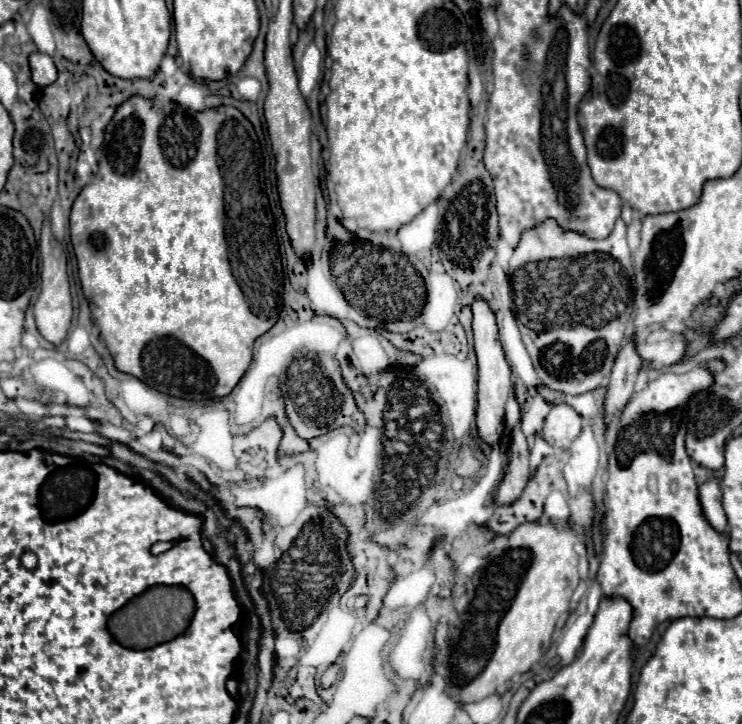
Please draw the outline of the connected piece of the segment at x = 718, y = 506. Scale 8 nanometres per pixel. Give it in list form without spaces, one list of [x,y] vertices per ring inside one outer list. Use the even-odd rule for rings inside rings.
[[[710,479],[710,481],[702,483],[698,497],[700,497],[700,505],[702,505],[704,515],[710,521],[710,525],[716,531],[726,531],[726,515],[722,511],[722,503],[720,503],[722,493],[720,493],[718,481],[716,479]]]

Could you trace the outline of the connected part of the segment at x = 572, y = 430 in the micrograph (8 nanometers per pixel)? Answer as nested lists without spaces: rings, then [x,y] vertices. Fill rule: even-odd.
[[[556,405],[548,413],[544,421],[544,431],[542,437],[552,445],[560,449],[568,449],[572,441],[580,435],[582,429],[582,419],[580,415],[566,405]]]

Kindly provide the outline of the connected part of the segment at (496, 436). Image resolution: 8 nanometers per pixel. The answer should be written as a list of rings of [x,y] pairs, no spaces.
[[[474,301],[472,305],[474,311],[474,349],[478,357],[478,413],[476,413],[476,427],[478,427],[478,437],[494,447],[502,439],[504,431],[504,411],[506,411],[506,401],[512,391],[512,381],[510,381],[510,365],[506,363],[502,345],[498,341],[498,327],[496,327],[496,317],[490,311],[490,307],[484,301]]]

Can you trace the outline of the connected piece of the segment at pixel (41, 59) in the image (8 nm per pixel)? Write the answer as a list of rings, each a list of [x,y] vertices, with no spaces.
[[[36,51],[28,57],[28,63],[30,63],[30,71],[32,71],[32,81],[36,85],[44,87],[44,85],[50,85],[56,81],[56,67],[54,67],[52,57]]]

